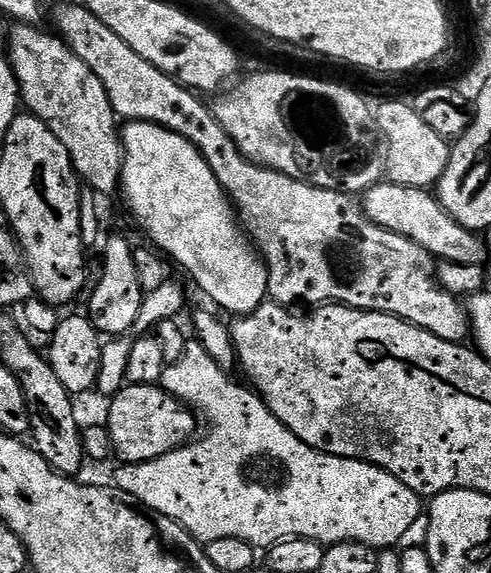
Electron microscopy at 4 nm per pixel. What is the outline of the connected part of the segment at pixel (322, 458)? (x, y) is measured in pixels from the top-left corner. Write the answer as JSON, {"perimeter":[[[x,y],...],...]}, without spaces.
{"perimeter":[[[190,340],[190,343],[183,348],[182,355],[175,362],[174,359],[167,361],[160,383],[162,389],[169,392],[174,398],[179,398],[182,403],[194,411],[195,415],[201,416],[204,422],[204,417],[206,417],[206,422],[211,426],[211,430],[203,438],[201,436],[195,437],[193,440],[187,441],[185,446],[177,446],[176,449],[164,456],[160,456],[156,460],[119,465],[117,467],[119,470],[115,472],[114,479],[112,479],[113,485],[117,489],[122,490],[131,500],[137,502],[138,505],[144,506],[160,516],[168,516],[173,522],[183,526],[193,538],[198,539],[203,544],[212,540],[228,540],[231,538],[232,540],[244,540],[249,546],[255,548],[261,548],[261,546],[269,548],[277,542],[283,542],[286,538],[307,538],[313,542],[321,542],[323,544],[331,542],[359,542],[360,544],[368,544],[373,550],[381,552],[397,547],[399,545],[397,542],[417,522],[419,525],[420,519],[424,514],[424,502],[416,492],[412,492],[412,488],[408,488],[408,484],[400,484],[400,480],[396,480],[396,476],[392,476],[387,470],[381,470],[380,467],[374,466],[371,462],[361,462],[355,458],[332,456],[331,454],[320,452],[308,444],[304,444],[304,440],[297,438],[266,407],[266,401],[257,392],[251,389],[249,385],[243,384],[241,386],[236,379],[230,377],[234,376],[219,368],[216,360],[212,360],[212,356],[208,356],[206,349],[197,340]]]}

